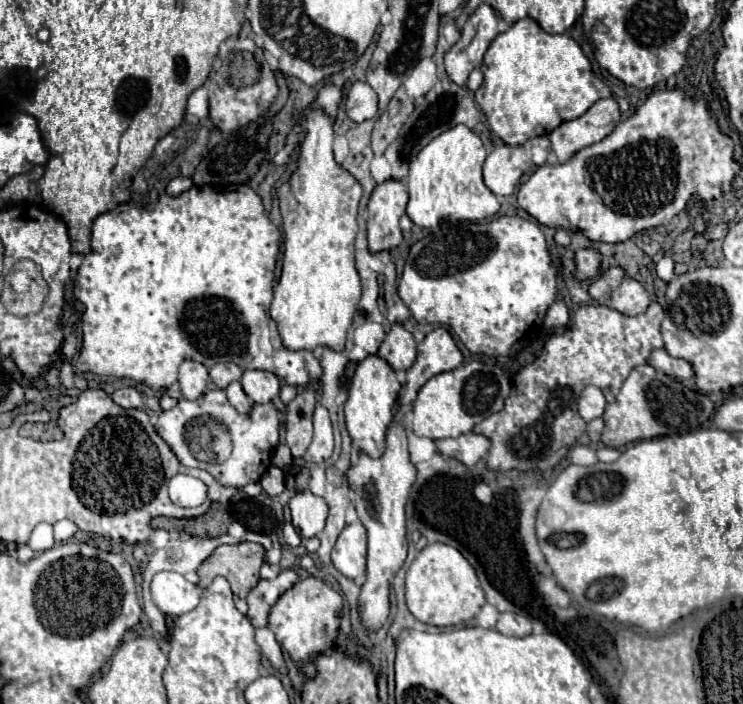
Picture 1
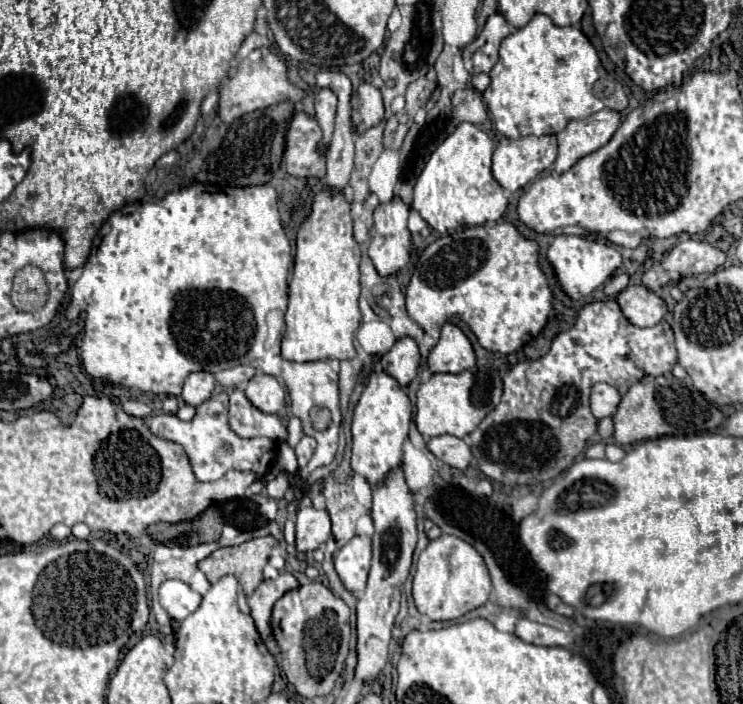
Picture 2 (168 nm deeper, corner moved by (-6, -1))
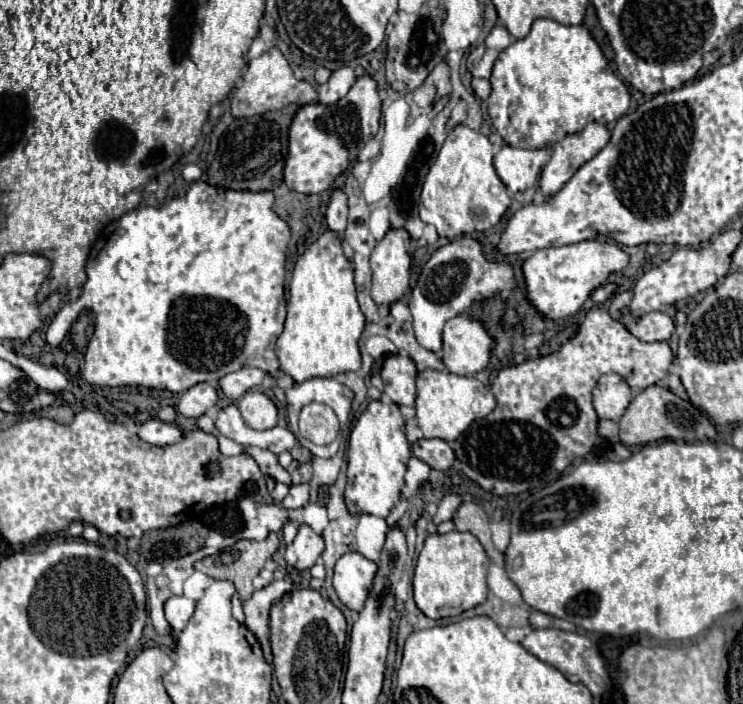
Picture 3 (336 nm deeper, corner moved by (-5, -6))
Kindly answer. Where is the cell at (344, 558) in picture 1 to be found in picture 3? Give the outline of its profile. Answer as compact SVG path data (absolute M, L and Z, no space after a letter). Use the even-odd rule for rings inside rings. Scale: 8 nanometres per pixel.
M357 551L345 553L337 561L335 575L333 575L333 587L339 595L339 599L349 609L361 611L375 571L377 571L377 565Z

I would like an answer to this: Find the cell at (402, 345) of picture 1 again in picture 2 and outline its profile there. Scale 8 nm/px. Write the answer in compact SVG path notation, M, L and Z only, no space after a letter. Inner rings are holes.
M412 338L396 340L392 350L382 356L380 364L382 364L386 374L396 378L398 384L402 388L406 388L416 378L416 372L418 372L418 366L420 366L418 344Z

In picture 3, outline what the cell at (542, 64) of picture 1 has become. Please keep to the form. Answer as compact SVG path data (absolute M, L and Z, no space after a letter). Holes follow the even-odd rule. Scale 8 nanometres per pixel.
M537 19L527 37L501 51L491 73L493 91L487 99L497 133L511 147L543 147L557 143L587 123L611 123L629 109L629 91L609 69L601 47L587 27Z

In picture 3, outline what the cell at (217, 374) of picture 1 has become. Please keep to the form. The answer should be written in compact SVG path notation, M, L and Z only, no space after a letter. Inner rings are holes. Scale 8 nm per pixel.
M243 367L235 373L229 373L225 375L221 381L219 381L219 387L221 391L231 399L231 401L237 401L239 397L243 397L247 391L251 391L253 387L261 385L265 373L261 369L251 369L251 367Z

